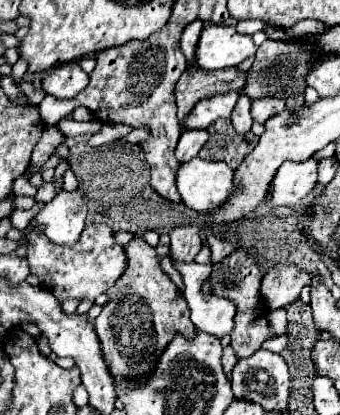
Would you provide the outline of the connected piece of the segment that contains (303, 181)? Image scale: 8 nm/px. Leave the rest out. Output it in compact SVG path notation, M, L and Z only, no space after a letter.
M305 160L299 164L285 162L271 184L267 204L297 204L307 198L317 184L317 166L317 160Z

